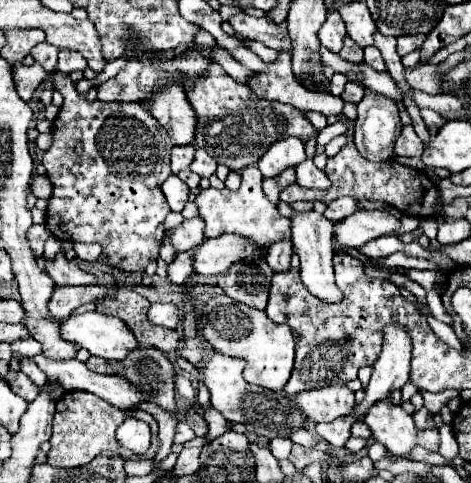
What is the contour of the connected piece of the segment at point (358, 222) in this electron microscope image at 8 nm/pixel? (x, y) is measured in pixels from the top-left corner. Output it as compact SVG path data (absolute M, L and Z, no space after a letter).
M361 210L347 220L341 220L335 224L335 238L343 248L361 248L369 240L375 240L379 236L399 232L401 220L395 218L389 212L379 210Z

